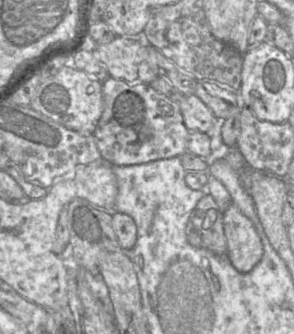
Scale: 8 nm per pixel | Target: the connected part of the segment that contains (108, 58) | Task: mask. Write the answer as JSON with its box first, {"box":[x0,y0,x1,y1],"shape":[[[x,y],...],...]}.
{"box":[93,36,159,84],"shape":[[[117,36],[109,43],[97,44],[93,54],[110,77],[149,84],[159,77],[148,63],[148,45],[138,37]]]}

